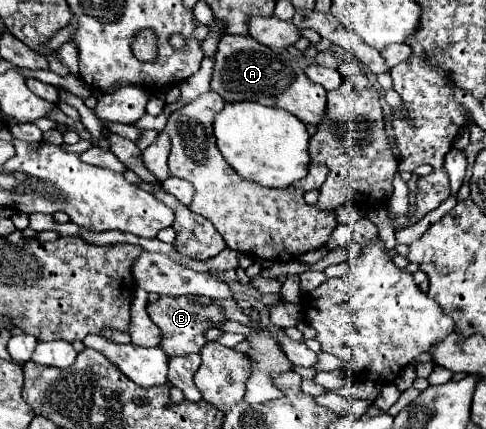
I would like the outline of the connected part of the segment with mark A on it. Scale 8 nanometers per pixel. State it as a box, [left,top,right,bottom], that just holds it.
[211,35,327,125]

